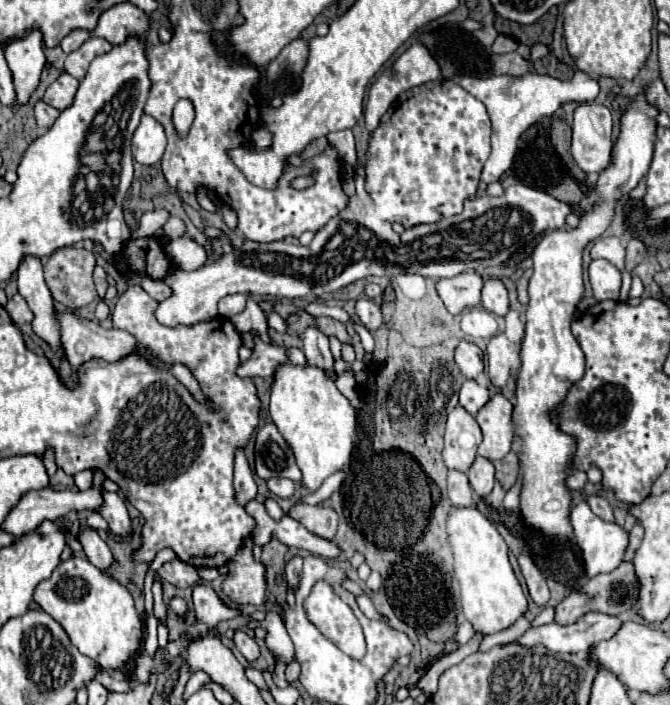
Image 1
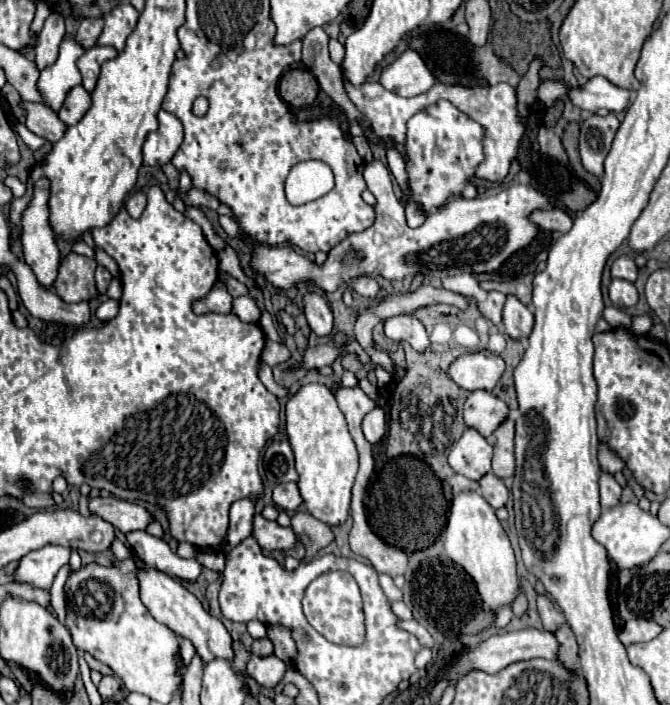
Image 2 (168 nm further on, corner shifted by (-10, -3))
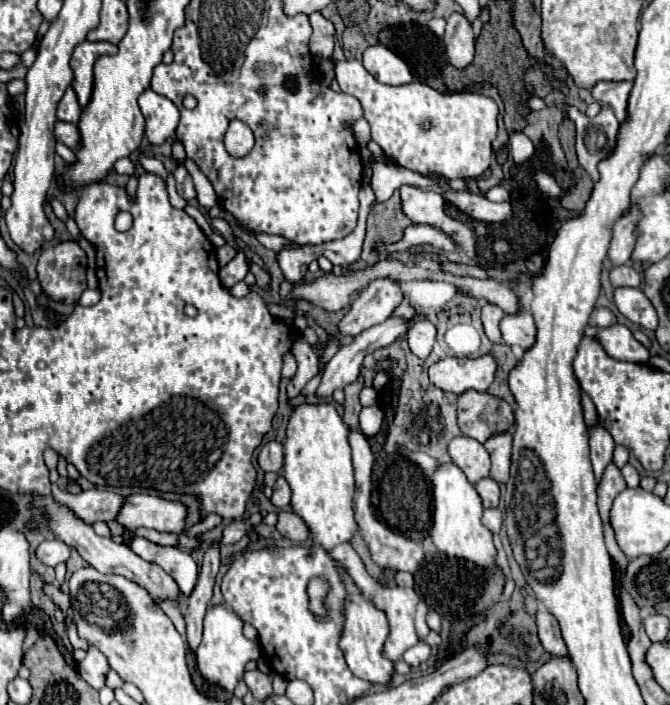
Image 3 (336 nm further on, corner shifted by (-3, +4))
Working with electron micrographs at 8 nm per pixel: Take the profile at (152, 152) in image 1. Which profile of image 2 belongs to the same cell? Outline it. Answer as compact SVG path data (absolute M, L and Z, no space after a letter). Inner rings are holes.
M160 109L156 119L160 127L148 135L144 145L144 165L152 167L168 163L182 143L182 123L174 113Z

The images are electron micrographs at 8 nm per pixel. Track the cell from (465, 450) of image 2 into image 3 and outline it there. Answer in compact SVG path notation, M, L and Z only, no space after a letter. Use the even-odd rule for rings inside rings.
M457 436L449 442L449 456L465 472L471 484L489 476L491 460L489 460L489 452L481 442L469 436Z

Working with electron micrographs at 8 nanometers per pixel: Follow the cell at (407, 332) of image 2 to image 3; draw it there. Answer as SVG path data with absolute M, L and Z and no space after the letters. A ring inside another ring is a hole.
M417 320L417 324L407 332L407 342L411 352L425 360L435 342L435 326L429 320Z

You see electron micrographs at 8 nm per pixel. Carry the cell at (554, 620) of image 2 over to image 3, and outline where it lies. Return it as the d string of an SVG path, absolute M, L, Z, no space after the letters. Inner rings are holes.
M541 608L541 610L537 610L535 620L537 620L539 640L541 640L543 648L553 656L567 654L563 636L561 636L561 628L557 628L557 620L553 620L553 614L547 612L545 608Z

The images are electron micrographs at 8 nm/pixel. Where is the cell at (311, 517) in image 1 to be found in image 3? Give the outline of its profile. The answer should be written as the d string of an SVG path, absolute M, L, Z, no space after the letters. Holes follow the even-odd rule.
M279 512L277 530L281 532L281 536L299 544L309 538L309 528L305 528L305 522L295 512Z

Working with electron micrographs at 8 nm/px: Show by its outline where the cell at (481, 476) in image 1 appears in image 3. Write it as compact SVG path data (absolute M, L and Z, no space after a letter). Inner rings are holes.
M493 478L479 480L475 484L475 490L479 492L485 508L491 508L491 506L497 506L499 504L499 484Z

